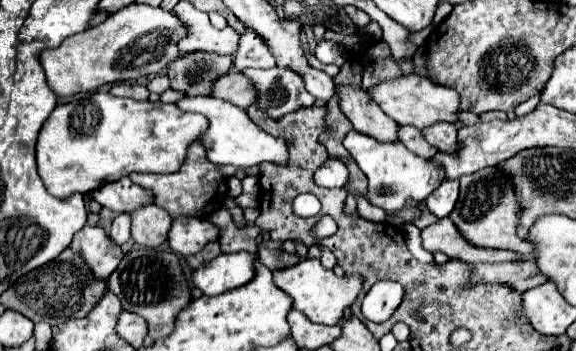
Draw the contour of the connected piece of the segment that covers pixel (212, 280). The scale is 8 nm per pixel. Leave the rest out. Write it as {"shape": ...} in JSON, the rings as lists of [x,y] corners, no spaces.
{"shape":[[[233,253],[233,255],[219,255],[191,273],[191,281],[203,295],[221,295],[229,289],[241,287],[251,281],[253,277],[253,259],[251,253]]]}

